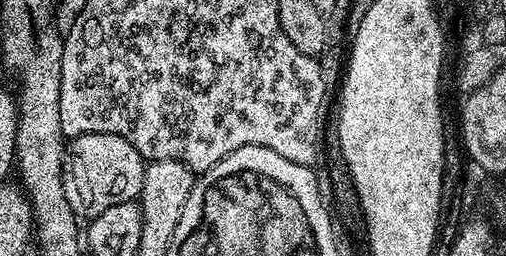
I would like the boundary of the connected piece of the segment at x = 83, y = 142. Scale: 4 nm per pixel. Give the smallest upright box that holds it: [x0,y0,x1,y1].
[61,132,146,220]

